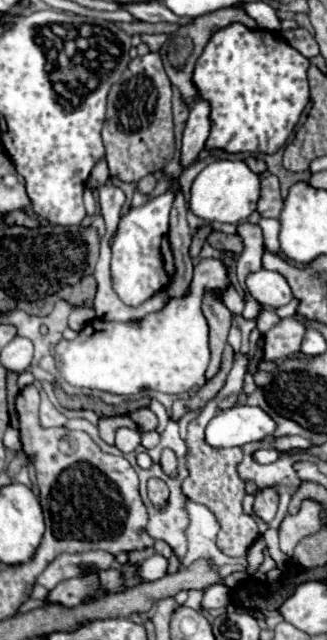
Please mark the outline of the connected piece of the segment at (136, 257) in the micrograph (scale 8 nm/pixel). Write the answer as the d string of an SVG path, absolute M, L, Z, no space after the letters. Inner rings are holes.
M167 191L155 199L149 199L141 207L131 207L119 221L117 235L111 247L111 279L113 289L127 305L139 305L151 299L159 289L167 287L175 265L167 239L169 211L173 207L173 191Z

